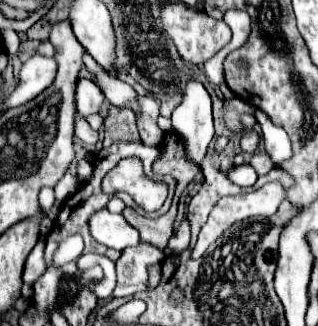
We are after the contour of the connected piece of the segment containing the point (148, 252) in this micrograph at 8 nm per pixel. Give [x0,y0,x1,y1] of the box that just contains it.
[115,243,165,297]

